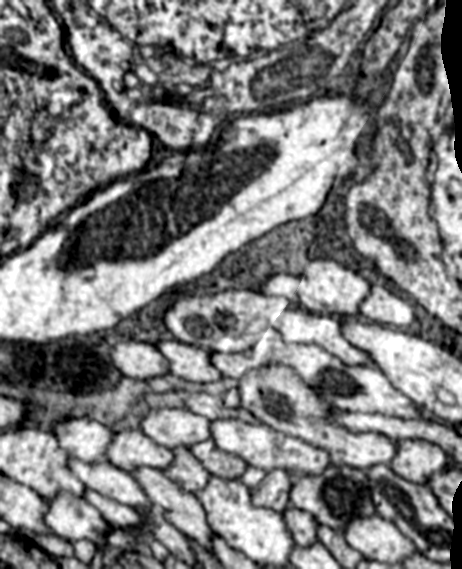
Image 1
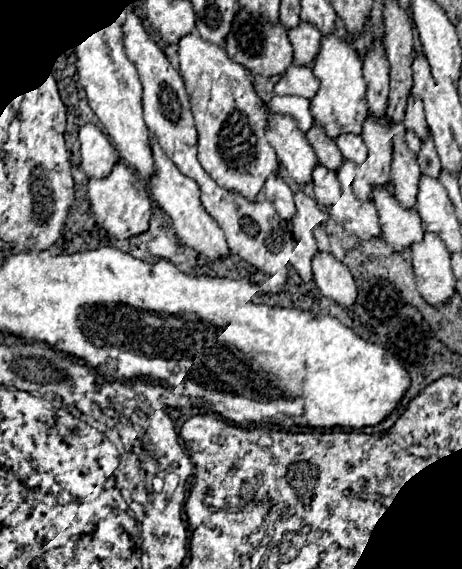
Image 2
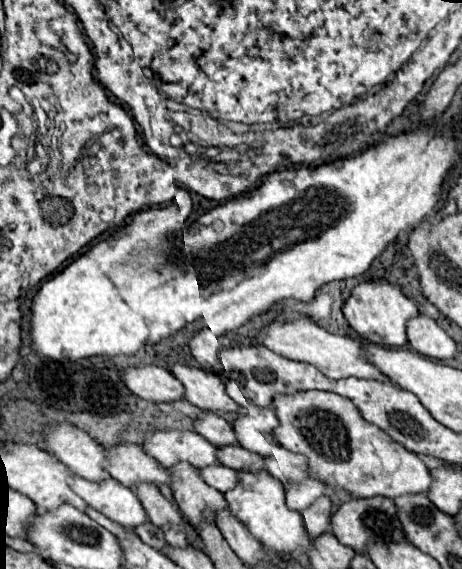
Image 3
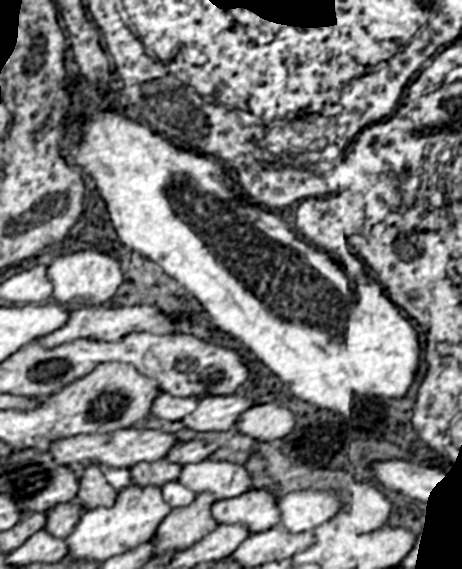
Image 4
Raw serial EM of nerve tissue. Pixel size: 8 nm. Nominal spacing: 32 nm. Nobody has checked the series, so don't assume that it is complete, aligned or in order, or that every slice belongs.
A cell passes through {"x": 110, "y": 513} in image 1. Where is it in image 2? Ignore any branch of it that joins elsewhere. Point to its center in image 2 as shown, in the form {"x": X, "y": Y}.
{"x": 452, "y": 183}

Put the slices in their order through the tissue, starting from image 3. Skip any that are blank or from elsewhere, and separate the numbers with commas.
3, 2, 4, 1

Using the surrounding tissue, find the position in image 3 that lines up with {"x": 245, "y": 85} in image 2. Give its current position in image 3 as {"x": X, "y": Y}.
{"x": 354, "y": 484}

